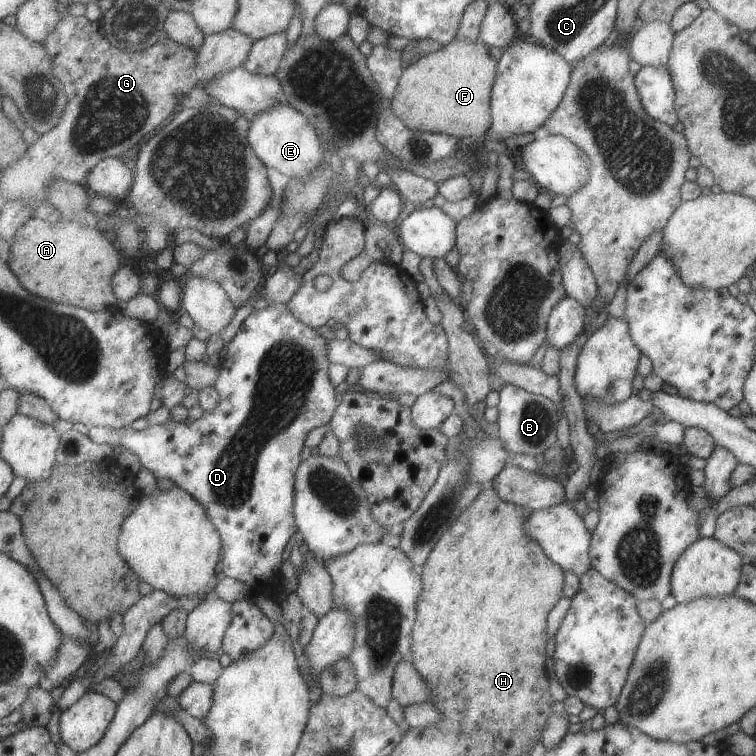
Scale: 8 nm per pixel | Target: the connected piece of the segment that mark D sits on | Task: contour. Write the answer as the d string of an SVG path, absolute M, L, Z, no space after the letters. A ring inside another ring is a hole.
M264 302L263 304L257 305L254 312L246 319L241 326L241 329L232 339L232 342L230 342L228 353L221 362L220 379L215 385L221 395L220 405L214 411L208 412L202 420L196 420L192 426L188 423L184 424L172 420L164 426L152 425L140 432L131 428L114 429L111 427L92 427L89 429L88 435L96 443L112 444L118 448L123 448L124 450L129 449L136 452L138 456L141 457L144 467L148 469L148 471L151 471L156 478L172 479L177 486L190 492L207 507L208 515L211 516L211 520L215 523L220 535L223 536L223 575L242 580L242 582L248 584L248 587L251 588L249 598L234 604L234 623L230 630L228 630L225 639L225 653L230 655L234 660L244 659L246 655L264 647L270 642L270 639L276 635L276 626L274 626L274 622L254 604L254 600L260 593L258 592L259 587L256 587L256 584L278 584L278 582L280 582L280 585L282 585L280 572L282 572L282 564L284 564L284 552L288 550L288 544L290 544L290 540L294 538L294 535L301 531L295 516L295 503L297 474L303 465L302 460L304 460L304 458L302 458L302 452L306 450L309 434L319 427L331 424L332 420L335 418L336 412L339 410L340 402L338 402L338 388L336 388L336 384L334 384L331 378L332 364L329 340L326 340L316 328L304 323L300 318L294 315L289 310L288 304L280 305L278 303Z

